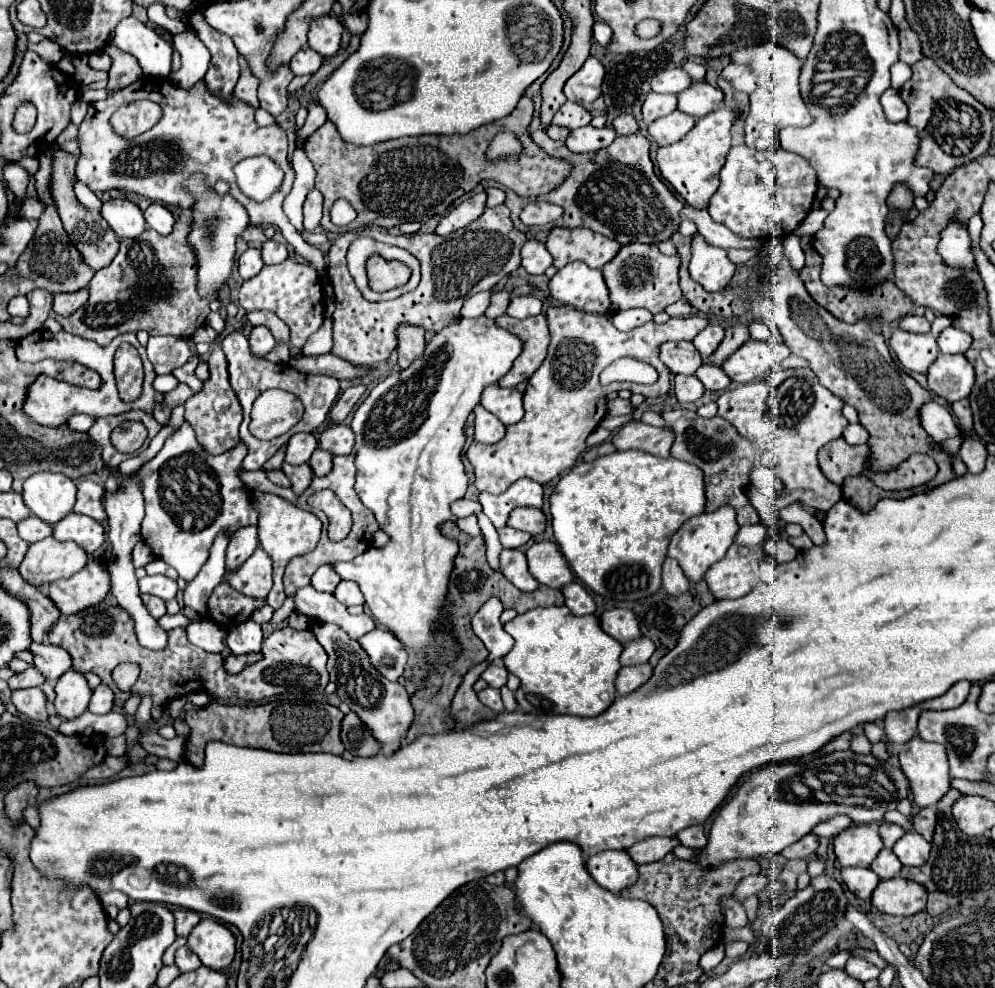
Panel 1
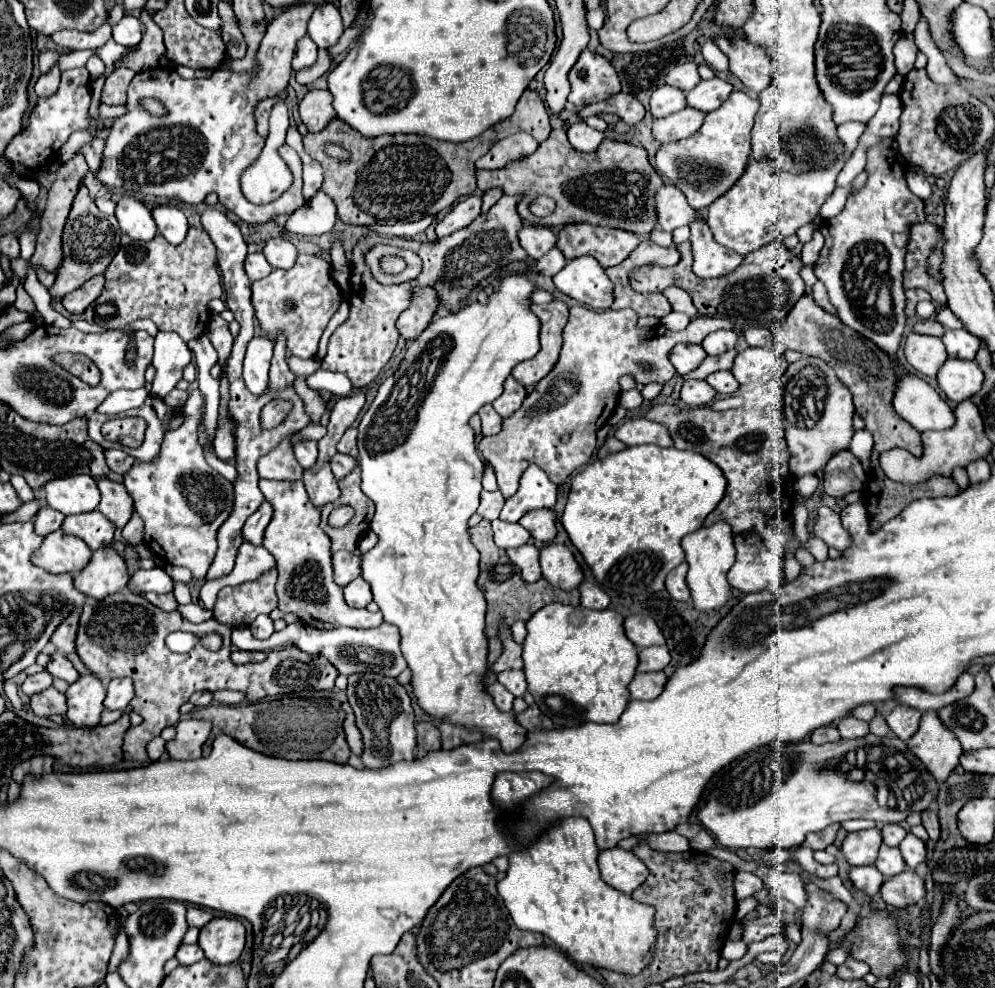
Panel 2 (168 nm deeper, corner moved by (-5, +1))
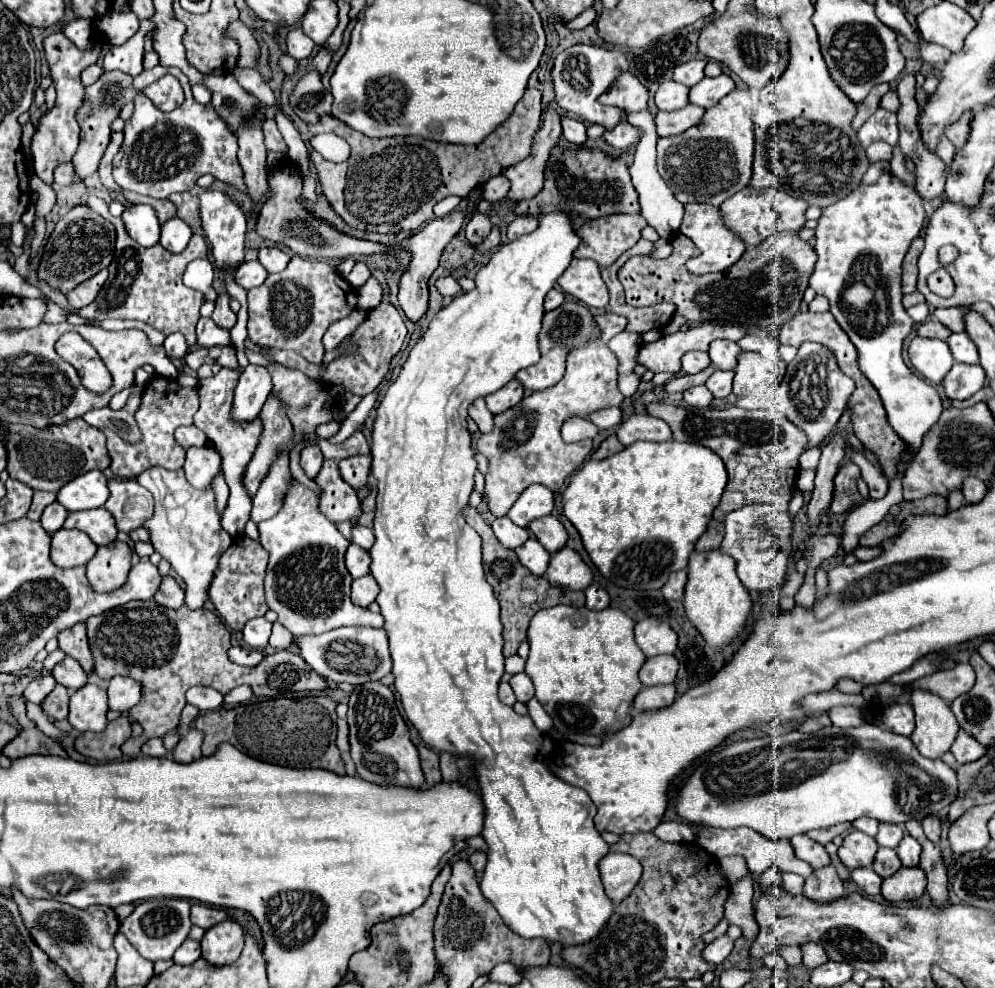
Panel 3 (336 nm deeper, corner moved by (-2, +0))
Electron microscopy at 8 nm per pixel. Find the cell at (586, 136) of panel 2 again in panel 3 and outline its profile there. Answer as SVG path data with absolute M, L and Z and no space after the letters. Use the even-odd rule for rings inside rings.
M562 117L562 135L570 143L576 143L576 145L582 145L588 139L586 137L586 125L576 121L576 119L570 119L570 117Z

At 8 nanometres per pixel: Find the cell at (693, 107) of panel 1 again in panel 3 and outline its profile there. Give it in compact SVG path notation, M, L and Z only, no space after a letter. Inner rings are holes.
M720 75L720 77L704 77L700 83L696 83L690 89L690 103L700 105L704 109L714 107L724 95L728 95L734 89L734 81L728 75Z

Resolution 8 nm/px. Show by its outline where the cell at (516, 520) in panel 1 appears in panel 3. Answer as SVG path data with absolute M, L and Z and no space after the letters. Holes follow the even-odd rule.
M552 515L542 517L542 519L538 519L538 521L532 521L532 523L528 525L528 529L530 529L530 531L534 533L534 537L546 547L548 553L556 553L556 551L562 549L562 547L566 545L566 541L568 541L568 533L566 533L564 525L562 525L556 517L552 517Z

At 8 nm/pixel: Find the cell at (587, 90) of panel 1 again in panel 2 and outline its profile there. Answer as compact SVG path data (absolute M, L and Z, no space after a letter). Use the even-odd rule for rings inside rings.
M585 50L577 64L569 72L571 94L569 102L575 106L585 106L591 102L607 100L621 90L615 68L601 54Z

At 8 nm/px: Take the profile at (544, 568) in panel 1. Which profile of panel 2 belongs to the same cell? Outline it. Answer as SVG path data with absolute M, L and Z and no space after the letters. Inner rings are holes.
M551 542L551 544L541 546L539 552L541 552L539 556L541 572L549 584L561 590L573 590L581 584L583 572L567 546Z

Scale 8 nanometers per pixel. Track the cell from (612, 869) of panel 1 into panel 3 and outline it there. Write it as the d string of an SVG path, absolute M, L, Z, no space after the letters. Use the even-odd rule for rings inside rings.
M608 853L600 859L600 875L604 883L604 893L620 903L626 899L642 875L642 865L636 857L626 853Z

